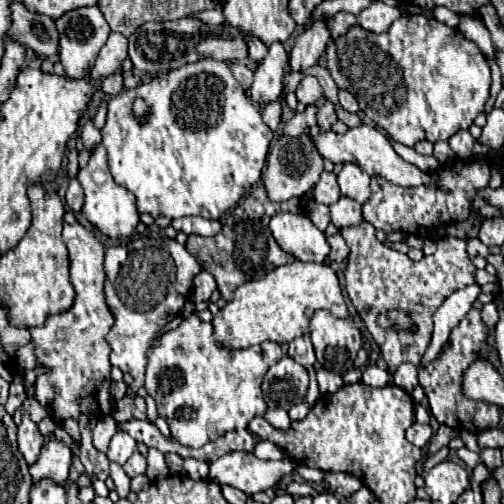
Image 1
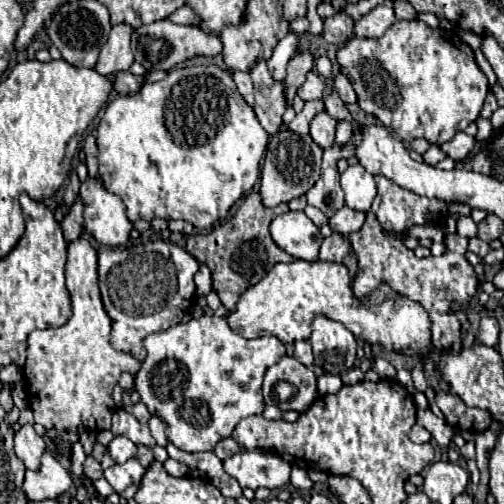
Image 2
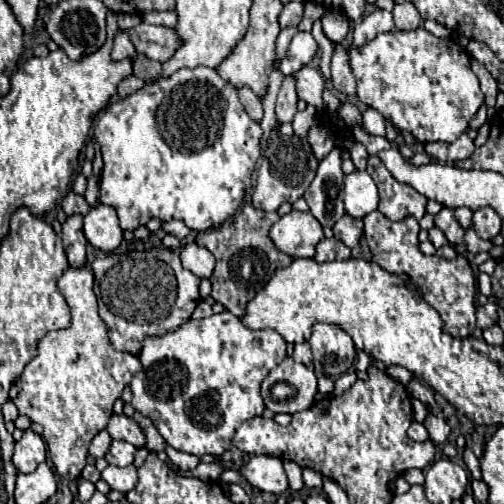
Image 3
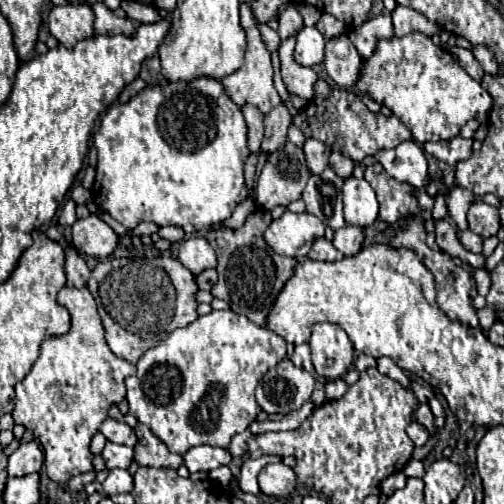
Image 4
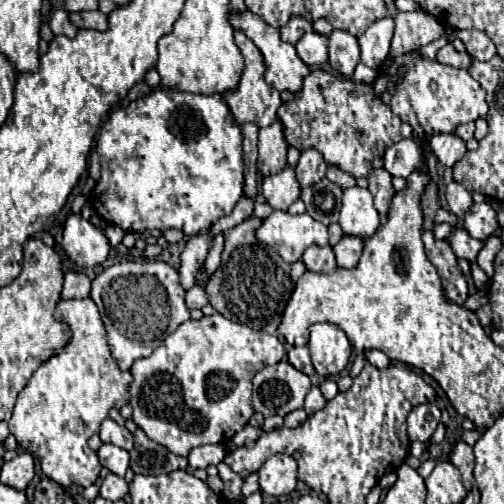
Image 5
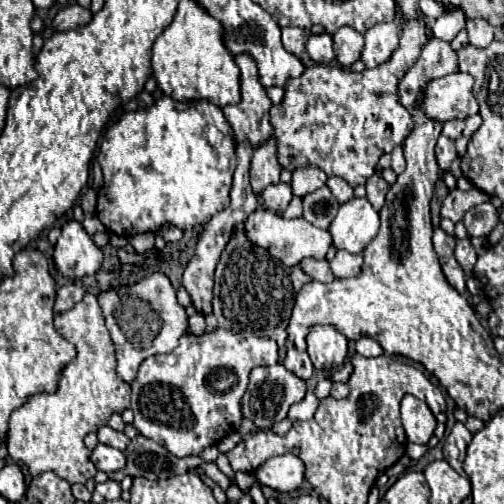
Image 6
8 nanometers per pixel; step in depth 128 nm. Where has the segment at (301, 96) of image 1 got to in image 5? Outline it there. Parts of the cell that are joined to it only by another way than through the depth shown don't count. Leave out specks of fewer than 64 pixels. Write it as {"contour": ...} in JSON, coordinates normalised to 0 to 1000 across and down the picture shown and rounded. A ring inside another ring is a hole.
{"contour":[[[484,20],[484,24],[456,24],[456,48],[464,60],[480,60],[504,87],[508,95],[520,103],[524,111],[524,127],[528,127],[528,143],[524,143],[524,155],[532,159],[532,167],[540,175],[548,175],[552,183],[560,179],[575,179],[575,183],[587,183],[587,175],[595,175],[595,159],[603,151],[611,151],[615,135],[591,115],[587,107],[587,95],[579,87],[567,87],[556,79],[556,63],[552,56],[528,48],[520,40],[520,32],[496,24],[496,20]]]}

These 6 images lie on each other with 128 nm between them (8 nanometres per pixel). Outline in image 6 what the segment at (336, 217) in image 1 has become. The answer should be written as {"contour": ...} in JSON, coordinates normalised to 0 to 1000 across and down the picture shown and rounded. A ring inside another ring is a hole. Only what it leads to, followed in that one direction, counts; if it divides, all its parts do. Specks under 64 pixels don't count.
{"contour":[[[671,496],[663,516],[655,520],[655,532],[667,552],[706,548],[718,536],[718,504],[694,504],[694,500]]]}

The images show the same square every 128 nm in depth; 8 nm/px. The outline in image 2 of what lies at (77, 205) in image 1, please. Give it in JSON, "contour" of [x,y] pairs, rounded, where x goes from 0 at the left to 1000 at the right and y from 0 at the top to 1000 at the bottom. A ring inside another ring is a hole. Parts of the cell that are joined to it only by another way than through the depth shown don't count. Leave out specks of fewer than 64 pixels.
{"contour":[[[151,397],[143,409],[139,409],[139,421],[127,429],[127,437],[119,440],[123,448],[123,460],[127,460],[127,472],[135,480],[147,480],[163,468],[163,401]]]}

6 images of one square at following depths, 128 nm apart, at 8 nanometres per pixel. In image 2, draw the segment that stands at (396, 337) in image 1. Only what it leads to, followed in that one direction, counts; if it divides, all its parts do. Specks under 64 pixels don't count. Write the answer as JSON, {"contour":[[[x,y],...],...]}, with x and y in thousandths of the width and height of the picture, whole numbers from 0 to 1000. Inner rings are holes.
{"contour":[[[738,421],[726,425],[726,440],[722,448],[702,460],[694,468],[694,484],[710,508],[710,544],[702,552],[702,583],[710,591],[722,591],[730,579],[738,579],[754,560],[770,560],[790,583],[798,587],[810,587],[813,595],[825,595],[833,599],[845,619],[853,623],[853,635],[857,635],[857,679],[865,690],[893,690],[901,683],[905,671],[913,671],[917,663],[917,643],[925,639],[925,619],[929,619],[929,599],[933,591],[948,579],[948,552],[944,552],[944,540],[940,532],[925,512],[921,512],[921,500],[929,496],[929,476],[925,472],[913,472],[909,464],[905,468],[885,468],[885,500],[873,508],[873,512],[861,512],[861,508],[849,508],[849,512],[825,512],[817,496],[810,496],[802,488],[802,476],[794,464],[786,460],[766,460],[754,440],[746,437],[746,429]],[[901,603],[913,603],[917,611],[913,615],[897,615]]]}

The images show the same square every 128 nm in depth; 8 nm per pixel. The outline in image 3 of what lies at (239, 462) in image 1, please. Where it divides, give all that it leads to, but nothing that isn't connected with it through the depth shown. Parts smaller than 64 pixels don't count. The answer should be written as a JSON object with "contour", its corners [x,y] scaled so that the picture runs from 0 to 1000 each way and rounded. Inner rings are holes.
{"contour":[[[500,905],[484,929],[480,940],[488,944],[488,952],[520,972],[520,976],[536,976],[536,980],[560,980],[571,972],[571,948],[567,937],[560,929],[560,913],[544,909],[544,905]],[[397,921],[393,929],[381,935],[381,940],[397,952],[433,952],[433,944],[437,944],[444,933],[448,933],[448,929],[429,925],[429,921]]]}

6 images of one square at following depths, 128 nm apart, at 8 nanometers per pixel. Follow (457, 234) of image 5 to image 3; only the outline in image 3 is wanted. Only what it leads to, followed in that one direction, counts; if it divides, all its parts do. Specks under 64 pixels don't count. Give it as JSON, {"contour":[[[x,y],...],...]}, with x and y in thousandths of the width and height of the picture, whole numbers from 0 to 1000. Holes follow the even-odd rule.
{"contour":[[[929,452],[929,456],[921,460],[921,480],[925,480],[929,500],[937,500],[937,504],[948,504],[948,500],[956,500],[956,496],[972,496],[972,492],[976,492],[976,480],[964,480],[964,476],[948,472],[937,452]]]}

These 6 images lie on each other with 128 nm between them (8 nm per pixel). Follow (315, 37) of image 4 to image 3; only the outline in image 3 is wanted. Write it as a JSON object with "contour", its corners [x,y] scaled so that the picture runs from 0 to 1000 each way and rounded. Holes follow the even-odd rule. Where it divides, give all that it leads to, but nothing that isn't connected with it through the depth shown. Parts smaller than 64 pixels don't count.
{"contour":[[[591,63],[579,83],[575,83],[575,95],[571,95],[571,107],[567,115],[552,127],[552,135],[571,151],[587,139],[595,139],[599,131],[607,131],[631,103],[631,87],[627,79],[619,75],[615,63]]]}

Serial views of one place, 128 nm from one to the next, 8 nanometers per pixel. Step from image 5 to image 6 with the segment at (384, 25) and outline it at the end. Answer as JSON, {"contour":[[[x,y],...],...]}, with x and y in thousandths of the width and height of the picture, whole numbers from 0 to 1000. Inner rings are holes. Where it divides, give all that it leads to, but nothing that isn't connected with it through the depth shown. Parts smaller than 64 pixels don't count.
{"contour":[[[770,44],[770,48],[738,52],[722,67],[722,75],[726,75],[726,87],[718,99],[718,123],[726,127],[726,135],[746,135],[778,115],[778,107],[790,95],[794,63],[782,44]]]}

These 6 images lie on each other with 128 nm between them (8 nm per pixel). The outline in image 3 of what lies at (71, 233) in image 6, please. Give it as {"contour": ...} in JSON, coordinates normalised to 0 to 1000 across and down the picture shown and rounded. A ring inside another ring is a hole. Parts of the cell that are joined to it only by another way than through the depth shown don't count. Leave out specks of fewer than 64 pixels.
{"contour":[[[194,405],[167,429],[163,460],[171,476],[202,500],[222,500],[242,480],[242,452],[230,437],[230,421],[222,413]]]}

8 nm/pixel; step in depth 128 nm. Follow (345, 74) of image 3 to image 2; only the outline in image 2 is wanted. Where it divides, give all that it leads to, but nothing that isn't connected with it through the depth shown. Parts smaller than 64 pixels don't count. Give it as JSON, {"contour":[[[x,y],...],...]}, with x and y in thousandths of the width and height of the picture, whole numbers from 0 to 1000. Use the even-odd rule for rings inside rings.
{"contour":[[[671,147],[671,151],[667,151],[663,171],[667,171],[667,183],[675,183],[675,190],[679,190],[679,198],[683,198],[687,206],[702,206],[702,202],[706,202],[706,183],[702,183],[702,175],[698,175],[698,163],[694,163],[683,147]]]}

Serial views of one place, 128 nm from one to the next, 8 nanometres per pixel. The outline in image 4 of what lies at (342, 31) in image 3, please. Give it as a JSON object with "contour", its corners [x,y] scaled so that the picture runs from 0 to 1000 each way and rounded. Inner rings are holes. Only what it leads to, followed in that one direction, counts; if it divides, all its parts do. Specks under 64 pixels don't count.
{"contour":[[[639,28],[635,40],[631,40],[631,48],[627,48],[627,56],[635,60],[635,67],[639,67],[647,79],[667,75],[667,71],[675,71],[675,67],[687,63],[687,48],[675,44],[671,36],[663,36],[659,28]]]}

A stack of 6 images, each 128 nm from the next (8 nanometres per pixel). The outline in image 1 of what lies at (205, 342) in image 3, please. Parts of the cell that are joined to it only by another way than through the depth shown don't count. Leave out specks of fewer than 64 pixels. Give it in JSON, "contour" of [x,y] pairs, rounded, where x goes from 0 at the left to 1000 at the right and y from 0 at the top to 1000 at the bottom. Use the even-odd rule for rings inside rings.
{"contour":[[[373,627],[361,643],[329,663],[321,663],[306,687],[294,690],[294,726],[290,726],[290,754],[286,770],[294,786],[306,790],[313,821],[329,829],[341,869],[353,873],[361,885],[373,889],[401,889],[405,881],[433,873],[456,853],[484,853],[492,833],[504,825],[524,825],[528,802],[520,790],[520,750],[528,734],[556,714],[560,690],[548,679],[520,679],[508,687],[456,694],[452,687],[437,687],[425,671],[421,639],[401,639],[389,627]]]}

